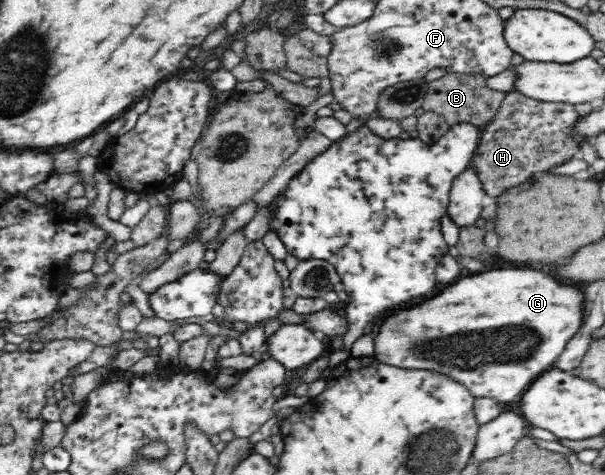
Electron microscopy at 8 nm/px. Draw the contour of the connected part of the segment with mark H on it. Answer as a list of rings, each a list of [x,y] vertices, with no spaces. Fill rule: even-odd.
[[[514,90],[507,92],[497,115],[481,128],[472,160],[485,192],[496,197],[503,190],[529,180],[535,172],[547,172],[580,157],[580,141],[574,134],[574,126],[579,120],[571,104],[538,102]]]

